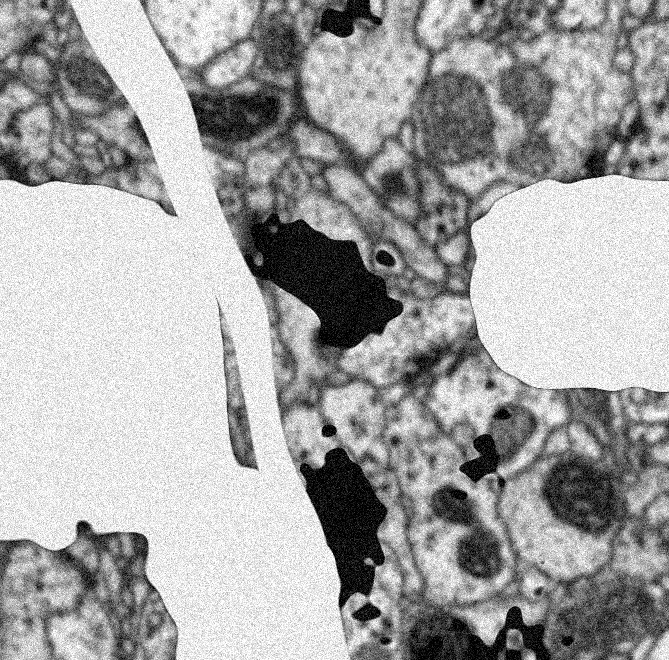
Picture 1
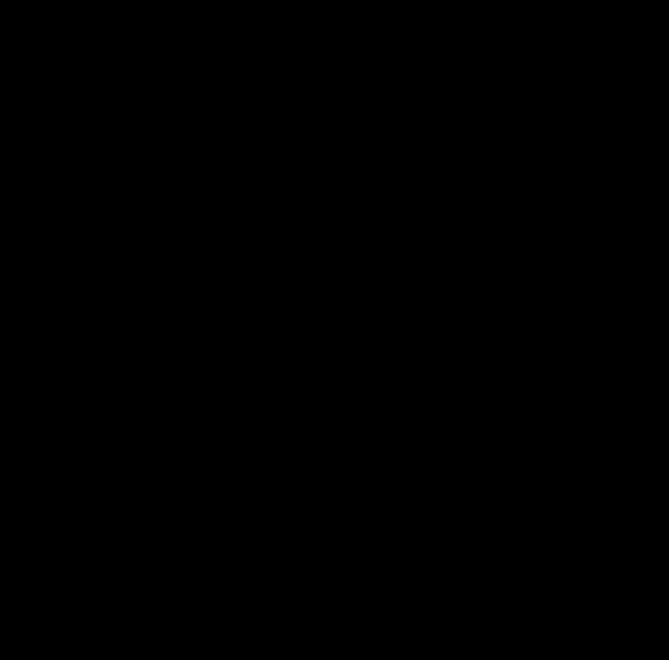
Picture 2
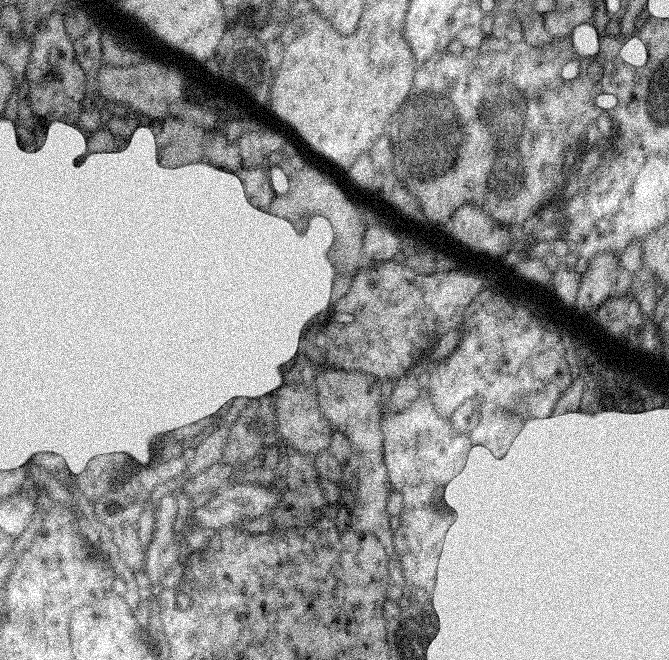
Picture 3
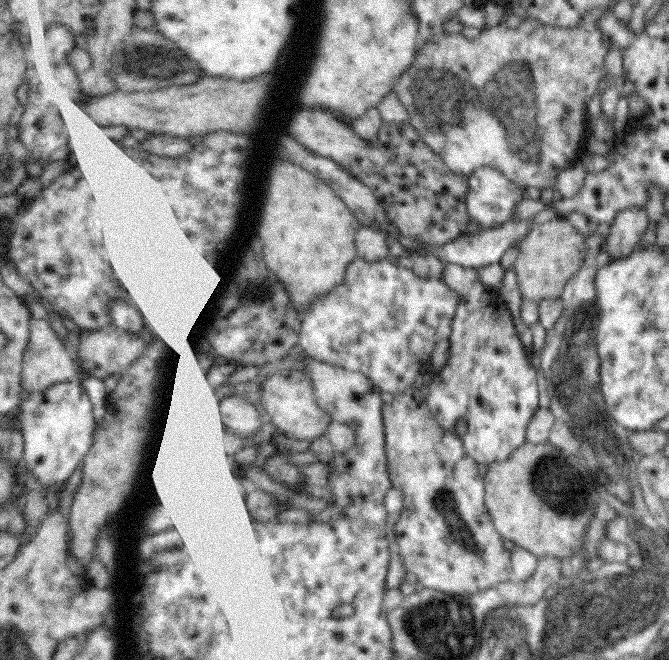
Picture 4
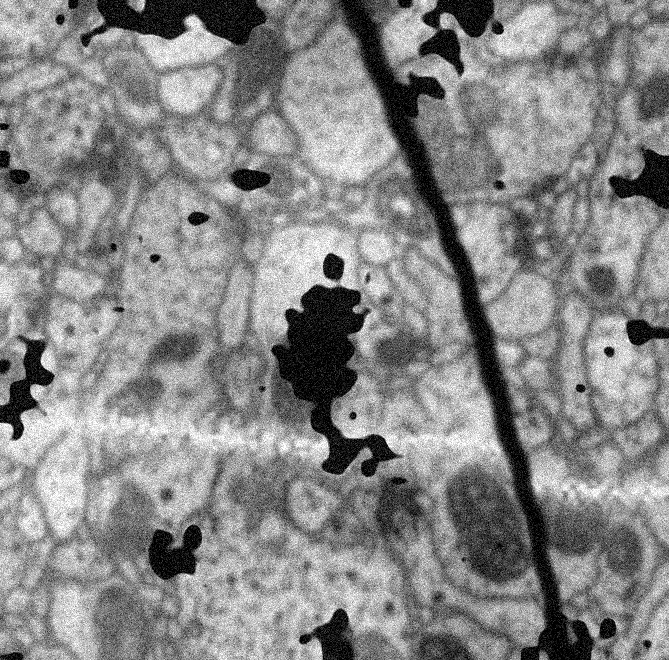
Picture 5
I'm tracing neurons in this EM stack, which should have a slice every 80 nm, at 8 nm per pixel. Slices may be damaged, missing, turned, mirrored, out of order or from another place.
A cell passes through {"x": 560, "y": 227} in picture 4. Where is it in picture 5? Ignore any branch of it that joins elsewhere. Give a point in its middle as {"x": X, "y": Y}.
{"x": 527, "y": 309}

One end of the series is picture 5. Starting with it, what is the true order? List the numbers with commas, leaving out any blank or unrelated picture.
5, 1, 3, 4

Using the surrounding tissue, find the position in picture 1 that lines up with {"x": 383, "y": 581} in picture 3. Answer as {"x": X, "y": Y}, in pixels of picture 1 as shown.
{"x": 395, "y": 582}

